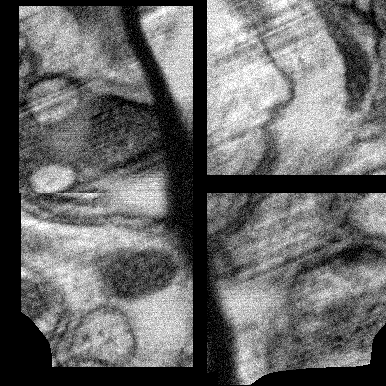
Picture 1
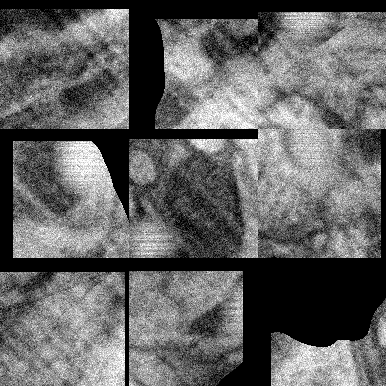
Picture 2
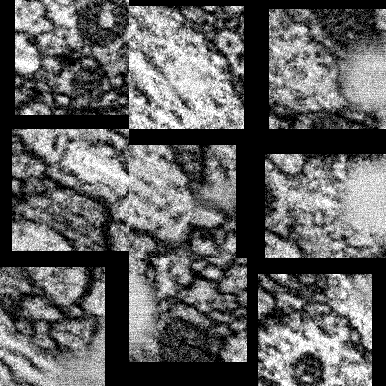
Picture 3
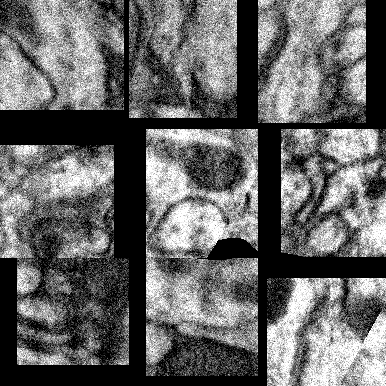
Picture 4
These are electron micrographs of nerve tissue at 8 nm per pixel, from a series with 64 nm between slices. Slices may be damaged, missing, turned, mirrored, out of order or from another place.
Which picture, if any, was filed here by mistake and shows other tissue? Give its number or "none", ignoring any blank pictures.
3

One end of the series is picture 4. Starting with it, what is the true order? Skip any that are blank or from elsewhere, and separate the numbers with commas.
4, 1, 2

